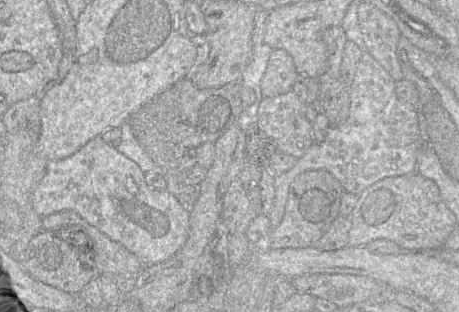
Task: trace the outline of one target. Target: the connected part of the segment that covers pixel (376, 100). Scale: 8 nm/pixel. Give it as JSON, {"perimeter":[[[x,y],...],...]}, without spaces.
{"perimeter":[[[368,52],[362,53],[349,85],[351,107],[347,122],[343,126],[331,126],[323,142],[314,142],[290,170],[274,175],[275,197],[268,214],[271,229],[282,221],[291,183],[305,171],[326,170],[341,183],[345,192],[356,195],[380,180],[416,171],[418,116],[416,109],[399,100],[395,85],[396,81]]]}

